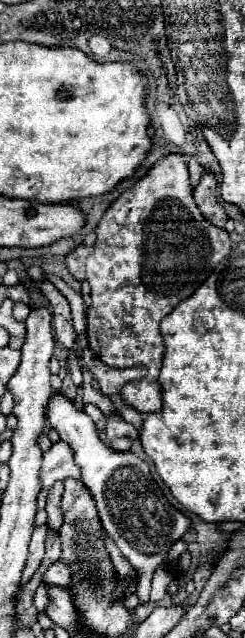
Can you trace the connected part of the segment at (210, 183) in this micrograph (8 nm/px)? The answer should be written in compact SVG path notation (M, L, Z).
M205 170L201 174L199 184L193 190L193 196L195 196L195 202L201 210L201 214L207 214L207 220L211 220L215 226L223 228L227 214L221 206L221 200L219 200L219 194L217 194L217 178L215 178L213 172Z

